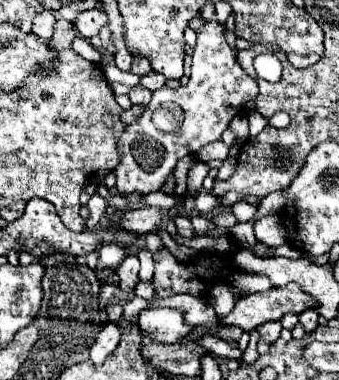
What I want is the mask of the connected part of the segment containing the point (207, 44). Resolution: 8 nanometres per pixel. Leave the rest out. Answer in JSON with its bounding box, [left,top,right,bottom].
[115,17,257,195]

